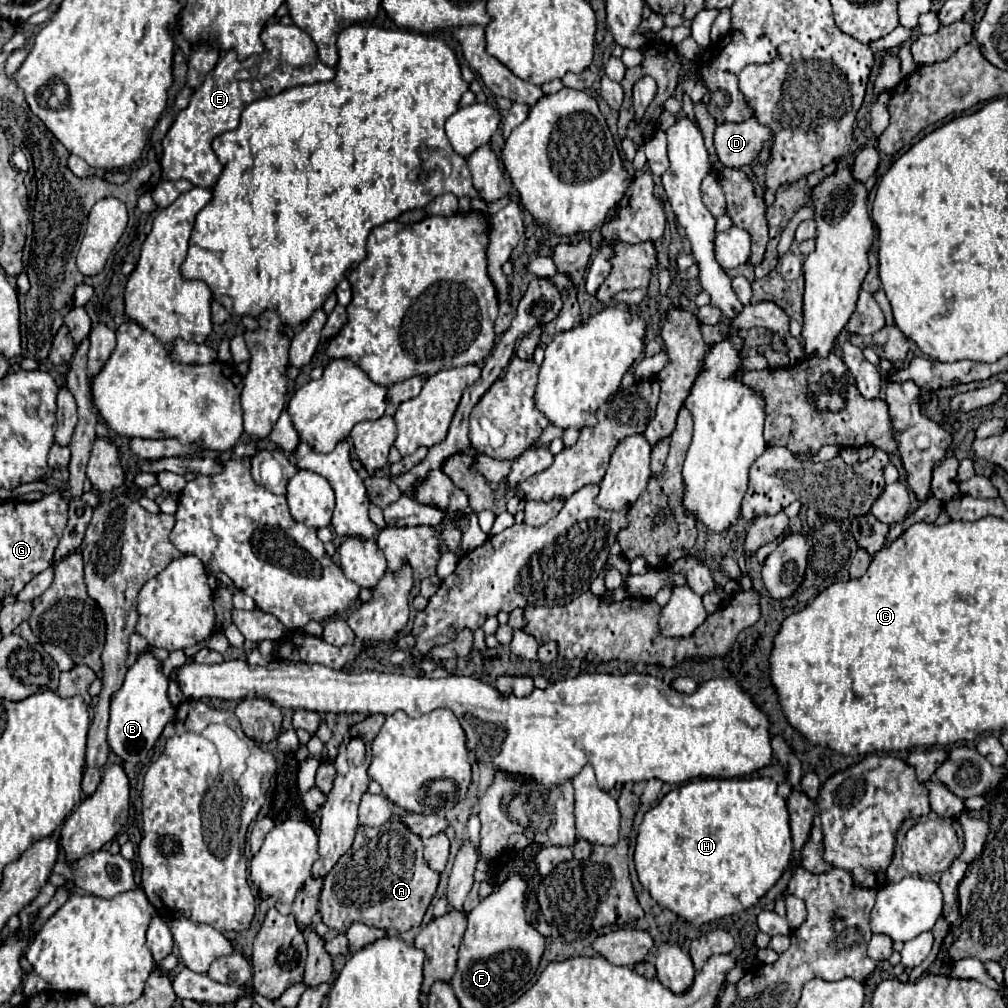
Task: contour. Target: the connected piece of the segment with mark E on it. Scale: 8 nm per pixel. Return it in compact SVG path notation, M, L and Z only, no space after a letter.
M270 25L262 31L262 41L266 47L264 53L252 55L246 61L238 61L234 51L222 53L216 67L206 75L202 87L194 91L188 107L178 113L174 125L162 141L164 155L160 159L160 165L162 177L166 181L186 179L196 187L212 189L222 173L222 165L212 151L212 139L224 131L236 129L240 123L240 113L246 105L256 99L278 95L284 89L296 85L330 81L336 75L332 67L326 67L318 59L314 41L296 25Z

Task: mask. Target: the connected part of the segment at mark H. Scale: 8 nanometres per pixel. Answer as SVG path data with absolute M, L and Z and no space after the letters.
M752 777L752 779L700 779L700 781L690 781L680 787L674 787L670 793L664 795L664 799L656 807L652 807L644 815L644 821L638 829L634 861L636 861L638 879L654 901L658 901L662 907L670 909L672 913L680 915L692 925L704 925L714 919L722 919L726 915L742 913L748 907L756 905L758 899L764 897L766 891L782 877L784 869L790 865L790 855L792 855L792 835L790 835L790 819L788 819L786 801L778 795L776 783L770 777Z

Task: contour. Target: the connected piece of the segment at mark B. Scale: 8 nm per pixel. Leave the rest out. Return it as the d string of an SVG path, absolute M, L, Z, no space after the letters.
M142 651L136 663L128 669L124 685L114 693L110 705L110 725L108 725L108 743L110 749L122 759L140 763L146 759L148 751L154 747L164 725L174 719L176 707L168 699L170 679L162 673L162 661L156 659L150 651Z

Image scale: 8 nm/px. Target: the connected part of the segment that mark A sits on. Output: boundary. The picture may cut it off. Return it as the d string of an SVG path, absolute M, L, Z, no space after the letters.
M390 819L380 827L358 827L352 847L338 859L332 871L324 877L324 887L320 895L320 915L322 921L336 933L346 933L346 929L360 921L368 927L380 927L388 933L404 933L416 929L436 893L440 875L432 871L422 857L422 841L414 835L402 821Z

